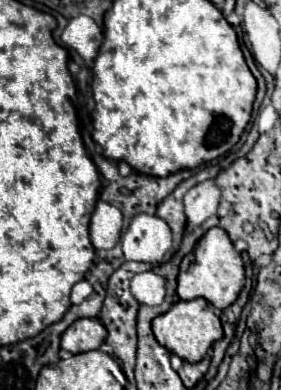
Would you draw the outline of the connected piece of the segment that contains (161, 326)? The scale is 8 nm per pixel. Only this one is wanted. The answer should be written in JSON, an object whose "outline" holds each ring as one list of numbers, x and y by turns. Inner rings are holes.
{"outline":[[195,298,189,302,175,302,165,314,159,314,153,320,153,334,161,346,165,346,169,352,177,354,185,362,201,362,211,348,211,344,219,338,223,338,223,328,219,322,219,316,215,314,215,308,205,298]]}

